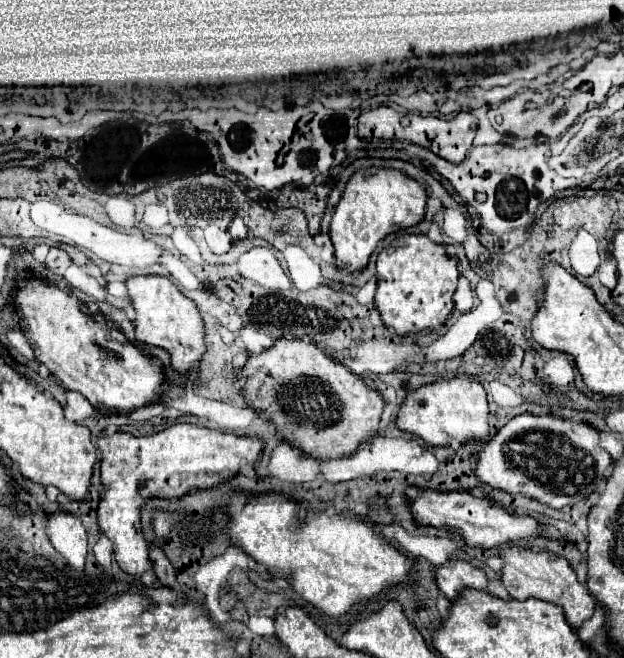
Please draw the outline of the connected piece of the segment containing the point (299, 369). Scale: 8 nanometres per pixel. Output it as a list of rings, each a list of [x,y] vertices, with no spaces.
[[[280,338],[276,340],[274,348],[258,356],[250,356],[242,374],[246,378],[246,402],[254,410],[268,410],[276,432],[290,444],[296,444],[300,450],[310,454],[312,458],[342,458],[346,454],[352,454],[358,448],[358,442],[370,442],[378,434],[380,416],[384,410],[380,394],[370,390],[356,374],[346,370],[346,366],[336,364],[332,356],[318,344]]]

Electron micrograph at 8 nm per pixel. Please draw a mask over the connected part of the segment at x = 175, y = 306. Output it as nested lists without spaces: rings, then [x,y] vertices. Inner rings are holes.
[[[134,276],[126,282],[132,306],[136,310],[136,340],[164,348],[170,354],[172,368],[184,378],[190,380],[192,370],[200,364],[206,344],[204,344],[204,322],[196,304],[186,298],[170,278],[164,276]]]

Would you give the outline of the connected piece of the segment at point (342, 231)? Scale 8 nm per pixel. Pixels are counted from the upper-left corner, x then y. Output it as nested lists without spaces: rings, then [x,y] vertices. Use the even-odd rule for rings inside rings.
[[[376,170],[372,176],[356,172],[348,180],[330,224],[330,238],[336,248],[338,268],[346,272],[366,268],[370,254],[376,250],[376,244],[384,236],[424,220],[426,198],[426,190],[416,180],[404,176],[398,170]]]

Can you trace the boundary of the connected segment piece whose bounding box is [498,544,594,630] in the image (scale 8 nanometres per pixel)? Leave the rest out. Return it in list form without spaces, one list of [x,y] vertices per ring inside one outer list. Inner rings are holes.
[[[506,544],[500,550],[500,560],[504,562],[502,568],[502,584],[508,590],[508,594],[516,600],[526,600],[526,598],[538,598],[546,602],[554,602],[564,610],[566,622],[576,630],[582,622],[592,618],[594,614],[594,600],[584,584],[578,582],[576,572],[570,568],[568,560],[562,556],[556,556],[548,550],[542,552],[532,552],[528,548],[516,546],[516,544]]]

